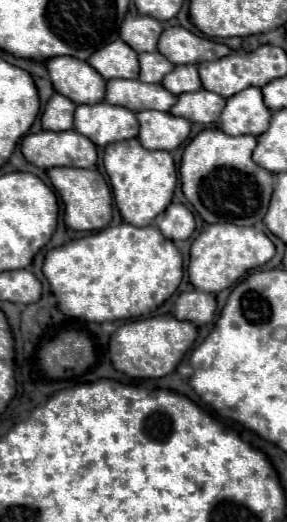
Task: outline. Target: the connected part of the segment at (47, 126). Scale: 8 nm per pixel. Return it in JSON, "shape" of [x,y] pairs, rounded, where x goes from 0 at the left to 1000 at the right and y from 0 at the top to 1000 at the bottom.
{"shape":[[[185,180],[143,222],[150,249],[178,249],[178,253],[247,249],[254,245],[254,215],[261,215],[261,199],[240,188],[226,188],[213,180]]]}

